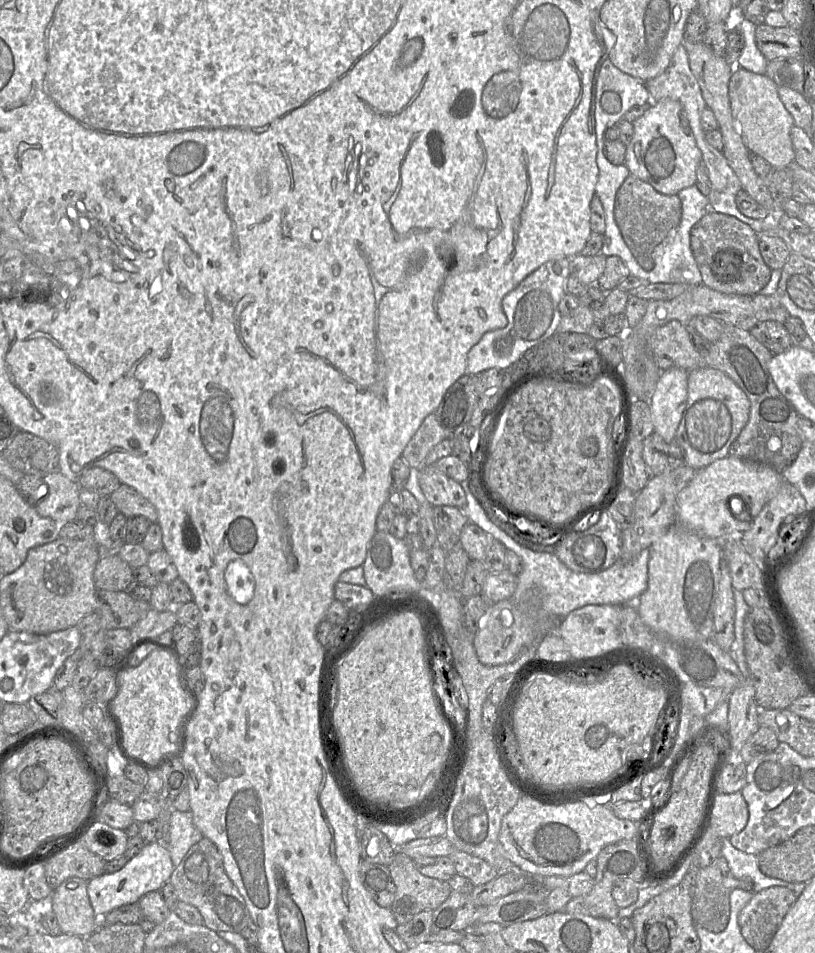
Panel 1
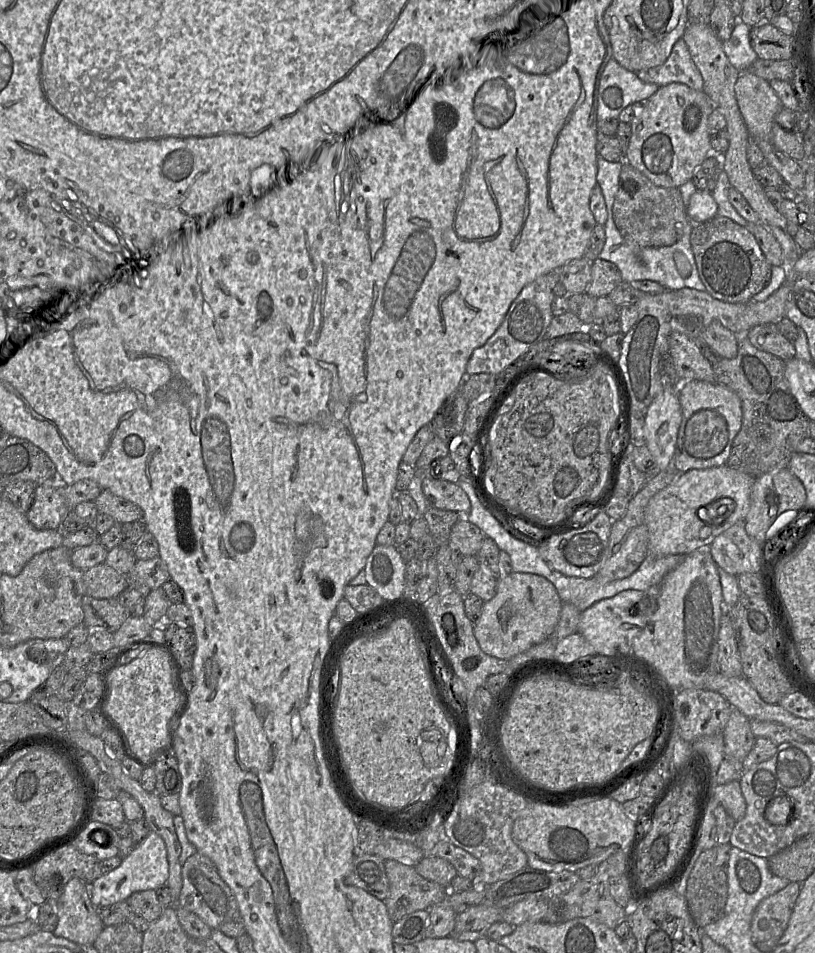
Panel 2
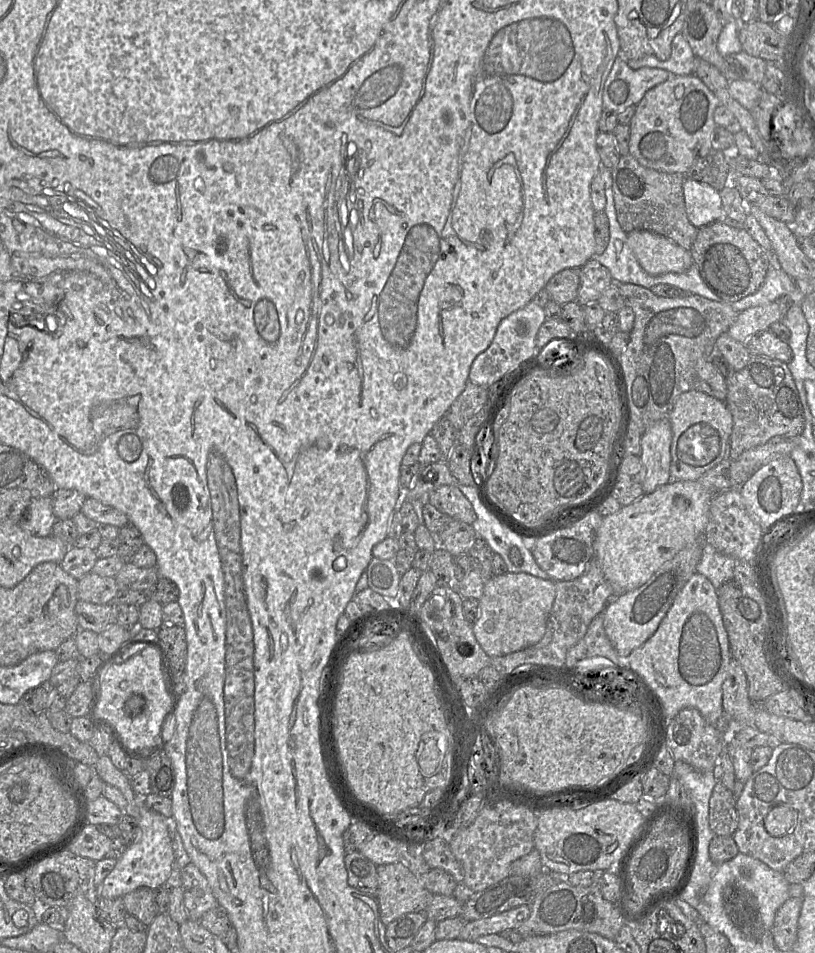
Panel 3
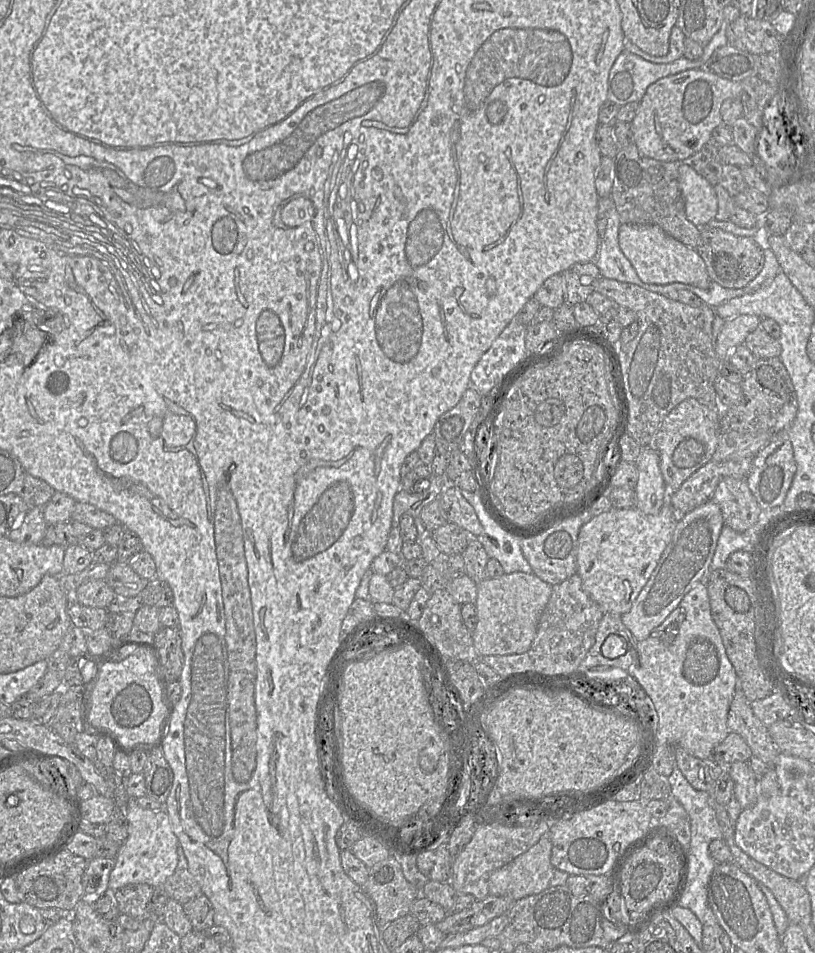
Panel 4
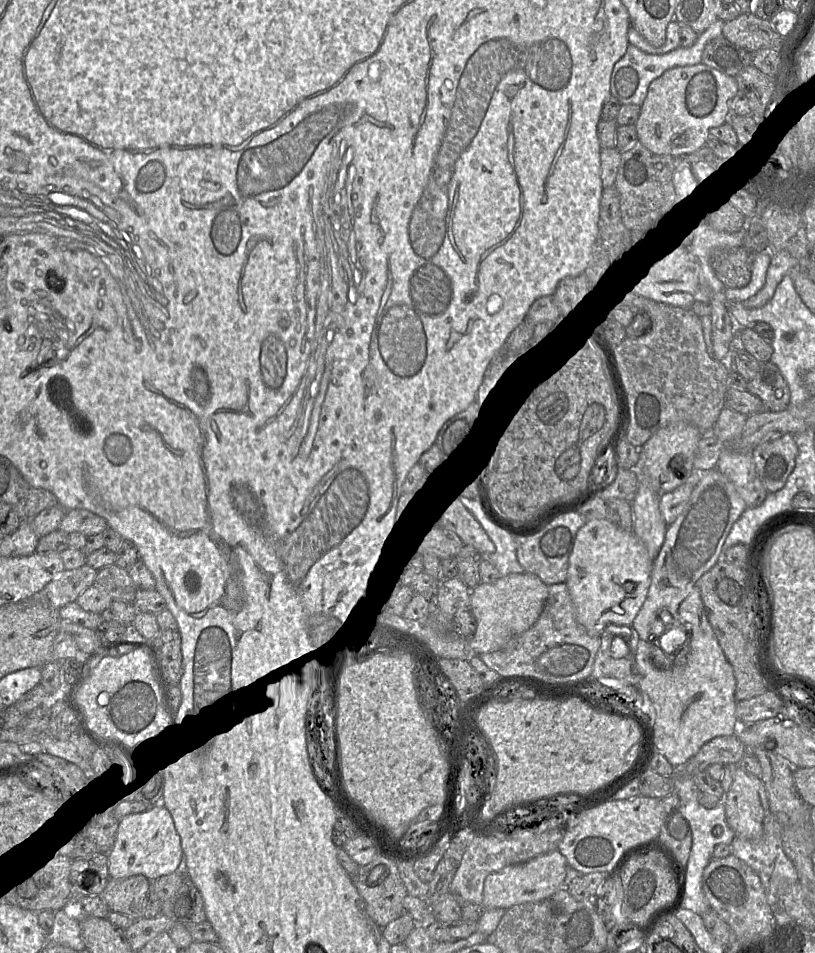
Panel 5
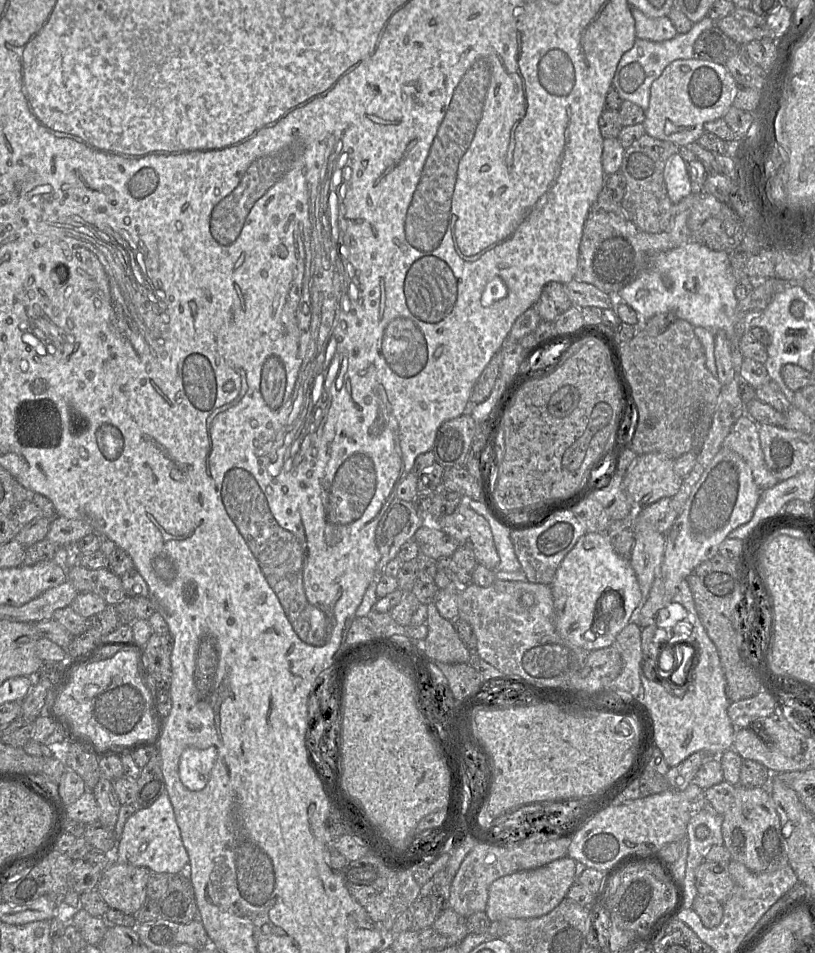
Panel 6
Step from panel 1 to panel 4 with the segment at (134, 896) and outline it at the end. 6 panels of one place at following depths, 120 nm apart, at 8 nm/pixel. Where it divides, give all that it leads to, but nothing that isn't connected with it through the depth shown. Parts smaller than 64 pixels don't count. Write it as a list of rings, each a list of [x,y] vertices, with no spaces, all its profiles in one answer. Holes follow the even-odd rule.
[[[129,796],[129,801],[125,808],[125,814],[129,822],[129,835],[120,846],[115,866],[110,873],[109,893],[113,893],[126,885],[137,883],[148,884],[153,888],[162,887],[166,880],[174,874],[178,865],[178,838],[172,831],[169,815],[165,810],[144,809],[136,803],[135,799],[137,798]]]

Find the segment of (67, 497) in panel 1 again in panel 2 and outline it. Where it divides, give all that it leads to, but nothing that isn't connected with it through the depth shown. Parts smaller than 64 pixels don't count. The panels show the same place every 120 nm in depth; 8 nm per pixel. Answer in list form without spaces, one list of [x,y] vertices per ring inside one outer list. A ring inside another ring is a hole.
[[[55,483],[55,484],[41,484],[36,485],[35,491],[34,491],[34,500],[32,502],[31,507],[26,513],[28,521],[33,525],[36,529],[39,530],[46,530],[46,529],[58,529],[60,530],[60,525],[62,521],[65,519],[68,512],[73,509],[70,508],[68,501],[63,495],[63,486],[69,486],[69,485],[62,485],[61,483]]]

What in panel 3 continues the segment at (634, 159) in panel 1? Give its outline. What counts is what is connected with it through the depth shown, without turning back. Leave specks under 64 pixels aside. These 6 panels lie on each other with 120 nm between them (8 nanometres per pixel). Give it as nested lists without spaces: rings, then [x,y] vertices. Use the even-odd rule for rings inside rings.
[[[695,74],[672,75],[650,89],[637,104],[629,123],[629,154],[646,168],[686,174],[697,159],[712,149],[712,135],[717,127],[714,111],[719,105],[715,94]]]

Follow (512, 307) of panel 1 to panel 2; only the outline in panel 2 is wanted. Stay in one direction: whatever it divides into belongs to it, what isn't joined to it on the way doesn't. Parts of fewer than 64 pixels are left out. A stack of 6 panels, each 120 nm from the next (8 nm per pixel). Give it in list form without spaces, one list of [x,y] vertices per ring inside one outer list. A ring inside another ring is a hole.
[[[548,273],[538,277],[521,290],[510,305],[502,324],[496,332],[483,346],[472,352],[466,365],[467,376],[479,373],[498,375],[521,355],[543,340],[553,318],[551,304],[555,298],[554,285],[555,273]]]

